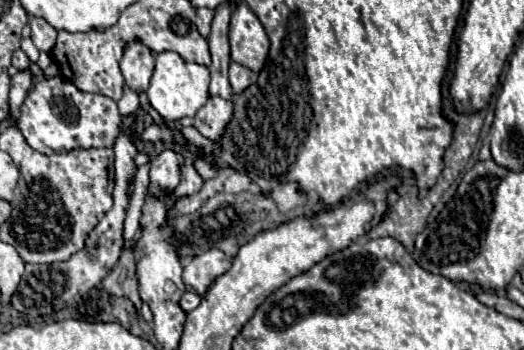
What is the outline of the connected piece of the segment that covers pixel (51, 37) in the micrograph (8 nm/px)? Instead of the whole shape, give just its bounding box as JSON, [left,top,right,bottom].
[29,17,57,51]

